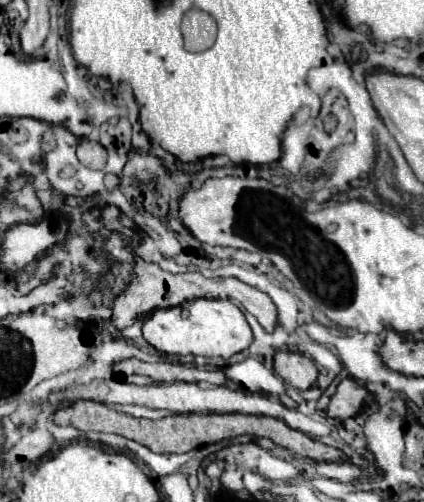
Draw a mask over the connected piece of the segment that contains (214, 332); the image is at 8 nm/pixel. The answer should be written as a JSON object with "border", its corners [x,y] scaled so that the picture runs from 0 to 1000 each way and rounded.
{"border":[[[469,594],[413,614],[366,618],[337,637],[337,665],[375,701],[408,709],[455,705],[488,713],[540,713],[597,685],[597,661],[578,637],[578,625],[545,598]]]}

